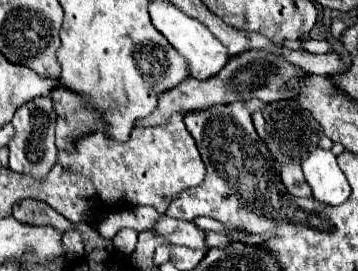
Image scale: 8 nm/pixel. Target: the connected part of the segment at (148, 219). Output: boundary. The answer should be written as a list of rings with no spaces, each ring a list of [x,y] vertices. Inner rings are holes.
[[[125,208],[121,212],[111,214],[105,222],[99,224],[97,232],[111,240],[119,230],[123,228],[131,228],[131,230],[151,230],[153,224],[157,224],[161,220],[163,214],[159,214],[155,208]]]

